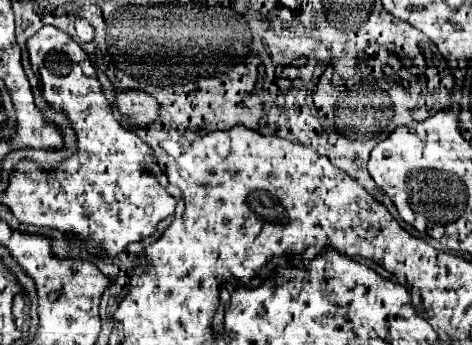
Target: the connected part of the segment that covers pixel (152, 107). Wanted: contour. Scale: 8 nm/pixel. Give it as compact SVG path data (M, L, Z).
M118 90L116 92L118 98L118 108L124 116L128 116L128 120L132 124L150 124L156 120L158 116L158 104L152 96L144 94L144 92L136 92L136 90Z

